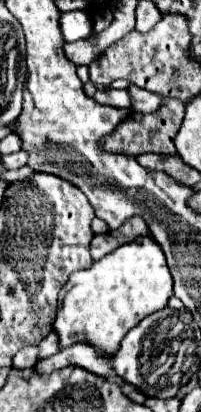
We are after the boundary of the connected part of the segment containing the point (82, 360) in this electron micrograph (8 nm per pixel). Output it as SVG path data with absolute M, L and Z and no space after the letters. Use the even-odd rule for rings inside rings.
M76 342L72 346L68 346L64 352L58 352L46 360L38 360L32 368L36 368L40 374L48 374L54 372L58 368L64 366L80 366L80 368L88 368L92 374L96 372L98 376L110 380L110 382L120 382L120 378L116 378L112 366L110 366L110 358L108 356L100 356L96 352L94 346L90 346L88 342Z

